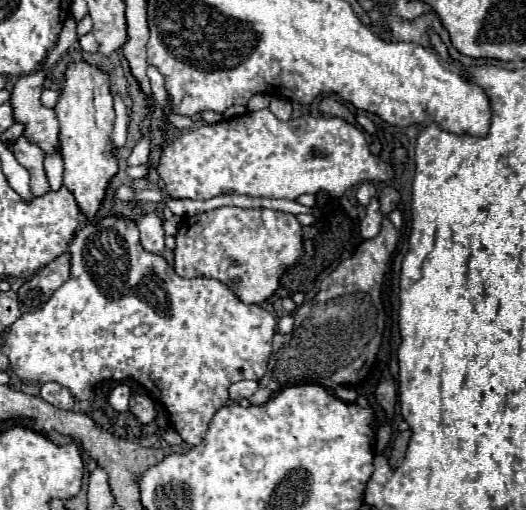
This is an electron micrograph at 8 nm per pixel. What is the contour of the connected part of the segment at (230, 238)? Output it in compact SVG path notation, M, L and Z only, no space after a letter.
M224 206L186 218L176 234L174 270L182 278L216 278L246 304L262 304L280 286L282 274L304 256L302 226L294 214L268 208Z

